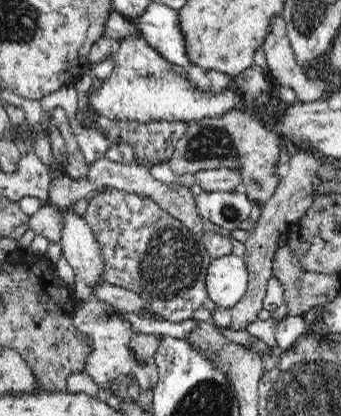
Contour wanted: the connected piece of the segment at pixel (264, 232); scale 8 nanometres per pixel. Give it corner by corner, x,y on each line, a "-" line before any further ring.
300,148
296,155
291,157
288,163
286,163
280,187
276,189
273,197
266,201
258,221
252,225
250,239
244,243
245,252
242,258
248,268
250,282
244,297
230,309
232,317
231,327
244,329
250,321
258,320
258,311
262,309
262,301
264,301
270,277
273,275
273,257
275,255
277,237
282,230
291,228
292,224
304,215
314,201
313,185
319,181
317,169
322,162
323,159
321,157

